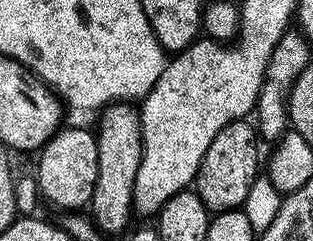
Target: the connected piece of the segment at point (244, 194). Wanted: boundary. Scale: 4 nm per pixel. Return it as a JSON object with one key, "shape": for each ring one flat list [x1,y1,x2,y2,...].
{"shape":[[241,120,226,124,214,140,210,140,210,148,206,148,206,156,202,156,202,164,196,173,194,189,209,211,239,210,244,201,252,194,252,185,256,182,256,169,261,169,262,154,256,147,258,130,251,121]]}

